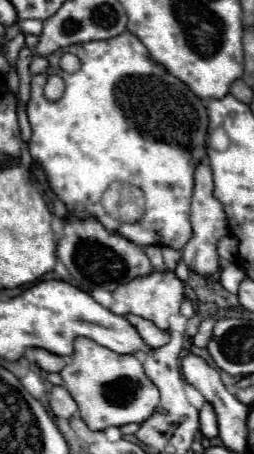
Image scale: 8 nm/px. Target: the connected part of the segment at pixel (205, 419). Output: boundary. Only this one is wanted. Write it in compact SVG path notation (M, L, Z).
M206 402L200 410L200 432L204 438L216 438L218 436L218 424L216 424L216 414L212 406Z

